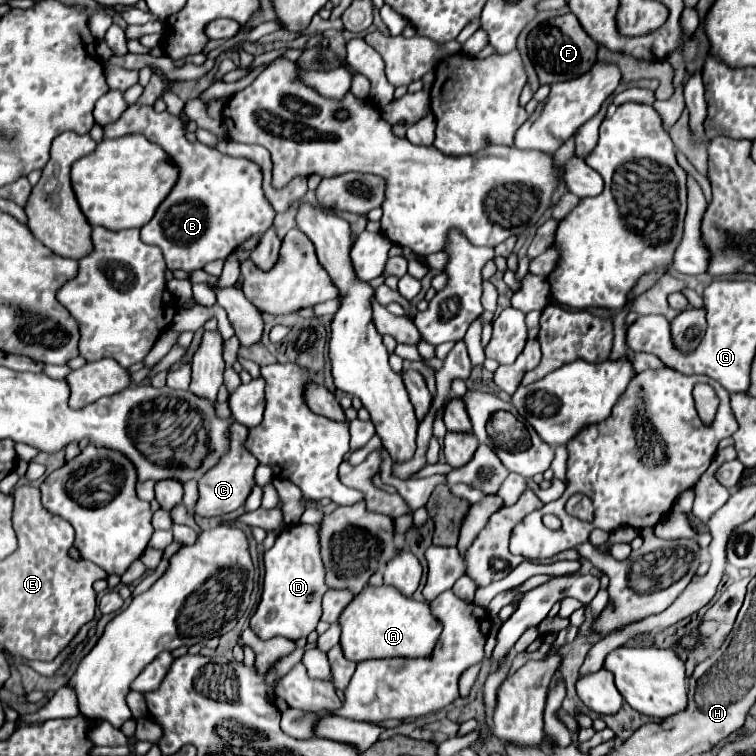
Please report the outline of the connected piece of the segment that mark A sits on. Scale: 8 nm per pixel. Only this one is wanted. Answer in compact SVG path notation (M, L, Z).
M368 586L362 594L354 596L338 622L342 626L340 644L344 656L352 662L372 658L428 658L442 634L442 624L432 616L426 602L406 598L390 586Z

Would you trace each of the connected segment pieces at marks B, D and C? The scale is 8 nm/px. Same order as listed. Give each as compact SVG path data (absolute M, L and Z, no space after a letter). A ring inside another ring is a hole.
M134 104L116 122L104 126L104 138L120 138L120 136L132 134L132 132L140 132L150 142L160 144L170 154L172 162L180 168L180 178L174 186L174 192L170 192L166 202L162 202L162 206L158 208L158 214L154 214L154 218L146 226L140 228L140 240L146 244L158 246L162 250L168 270L180 268L180 270L192 272L192 270L198 270L212 260L226 260L228 254L234 252L240 244L244 244L252 236L264 234L266 228L272 224L276 212L274 212L272 204L268 202L268 198L264 196L262 170L258 164L254 164L246 158L226 156L226 154L222 154L216 148L210 148L206 144L186 140L180 118L172 116L170 112L158 114L152 110L152 106Z
M290 524L278 536L276 544L264 554L264 588L260 604L250 618L250 628L260 638L284 636L290 640L308 636L322 616L322 596L328 590L326 570L320 556L320 524Z
M234 422L230 426L230 452L226 454L226 458L222 458L222 462L218 462L218 466L214 470L210 470L210 474L206 474L206 478L202 478L202 482L198 482L198 504L196 504L196 514L200 516L224 516L230 514L238 508L244 506L248 494L254 488L254 470L258 466L258 460L246 450L244 442L248 438L248 428Z

